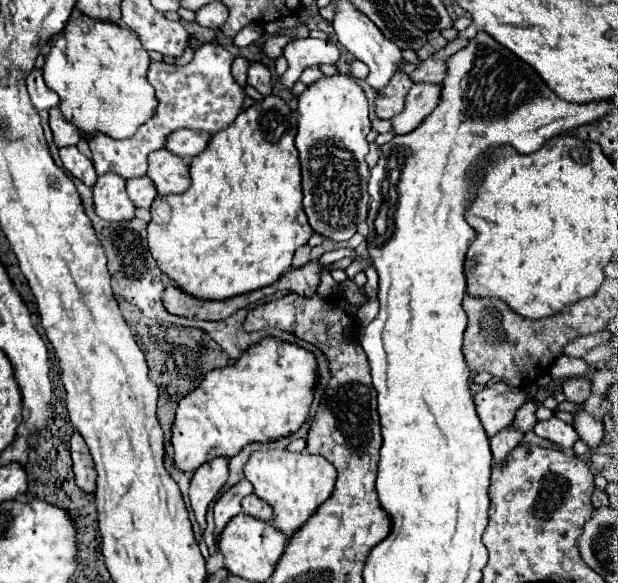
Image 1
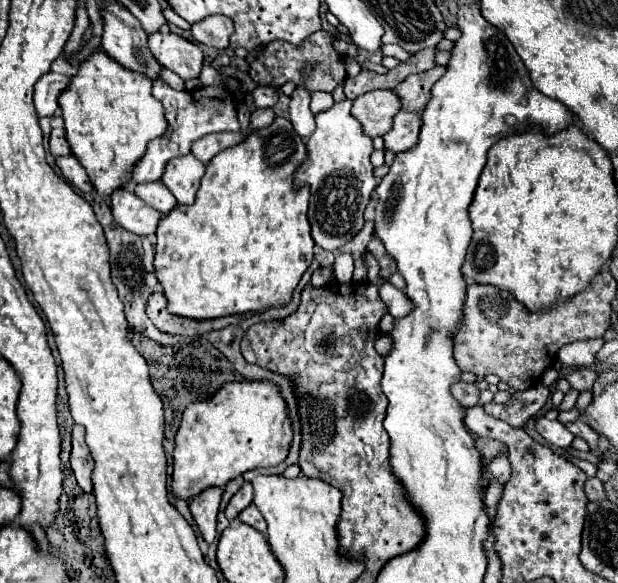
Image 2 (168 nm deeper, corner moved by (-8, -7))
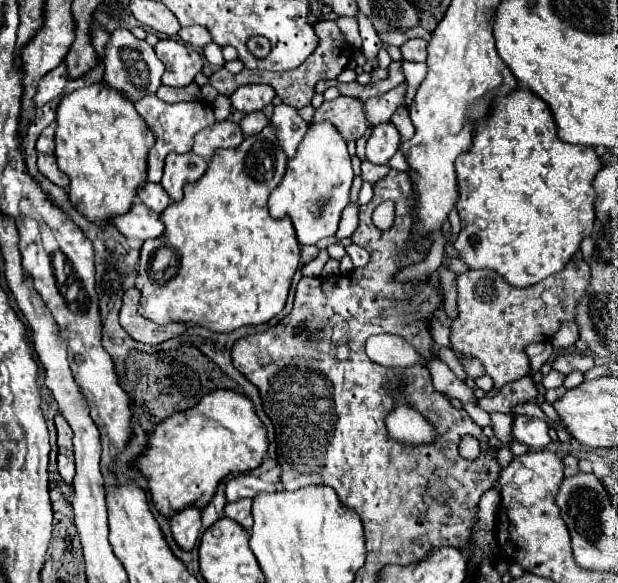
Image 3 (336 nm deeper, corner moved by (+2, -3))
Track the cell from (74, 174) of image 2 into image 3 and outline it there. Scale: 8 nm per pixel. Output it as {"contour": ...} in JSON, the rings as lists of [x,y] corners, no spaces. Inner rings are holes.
{"contour":[[[39,154],[39,156],[37,156],[37,168],[39,168],[39,172],[41,172],[45,178],[49,178],[53,184],[57,184],[57,186],[61,186],[61,188],[69,186],[69,178],[63,176],[61,170],[57,168],[55,156]]]}

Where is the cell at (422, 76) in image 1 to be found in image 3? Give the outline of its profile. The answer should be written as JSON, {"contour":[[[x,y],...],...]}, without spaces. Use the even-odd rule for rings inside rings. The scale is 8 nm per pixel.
{"contour":[[[403,82],[403,84],[399,84],[397,88],[389,90],[383,96],[375,96],[375,98],[369,98],[369,100],[363,100],[369,124],[377,126],[377,124],[389,122],[391,116],[393,116],[393,112],[397,110],[397,106],[403,106],[405,90],[407,90],[407,84]]]}

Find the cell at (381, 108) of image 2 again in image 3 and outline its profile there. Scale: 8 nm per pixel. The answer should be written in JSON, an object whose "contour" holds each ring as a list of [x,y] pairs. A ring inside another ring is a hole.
{"contour":[[[339,96],[331,102],[323,102],[321,108],[315,110],[311,124],[325,122],[325,120],[329,120],[347,142],[359,140],[369,126],[369,122],[365,120],[363,102],[351,96]]]}

